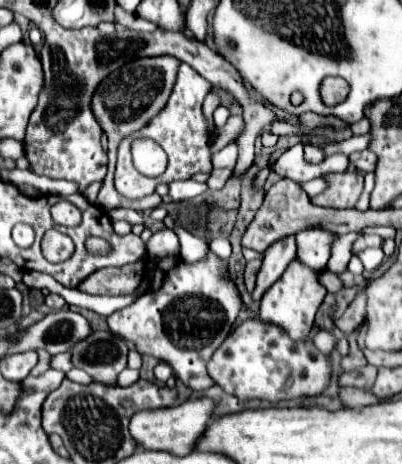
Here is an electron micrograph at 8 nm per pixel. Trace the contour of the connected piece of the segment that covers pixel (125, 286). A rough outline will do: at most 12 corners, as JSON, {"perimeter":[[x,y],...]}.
{"perimeter":[[145,259],[102,268],[78,288],[88,294],[132,294],[145,273]]}

